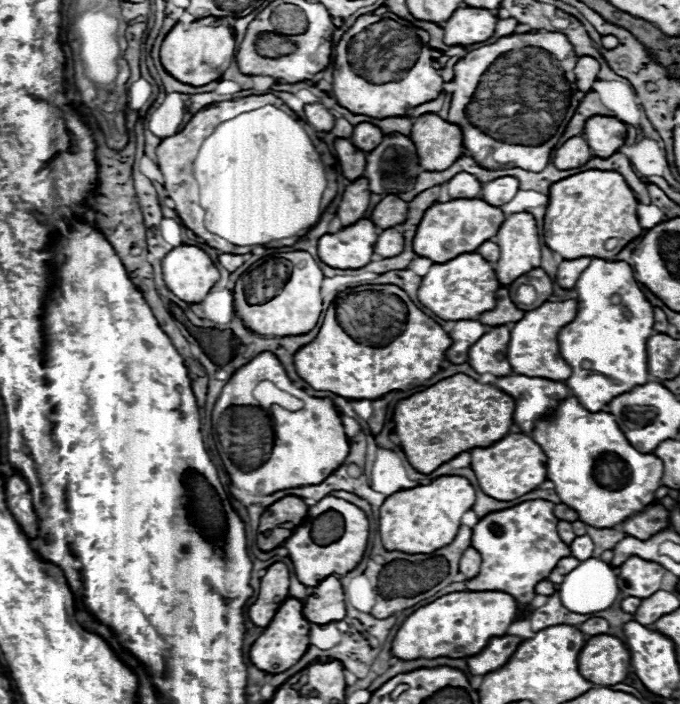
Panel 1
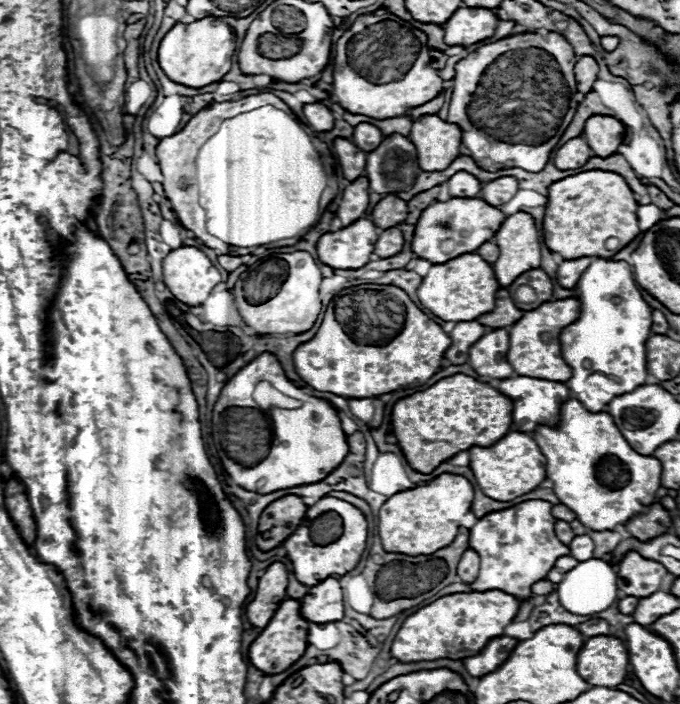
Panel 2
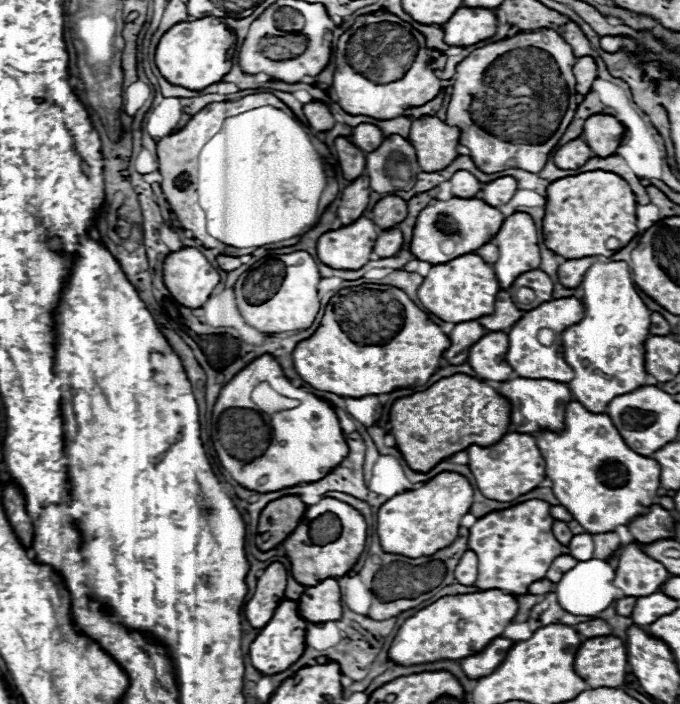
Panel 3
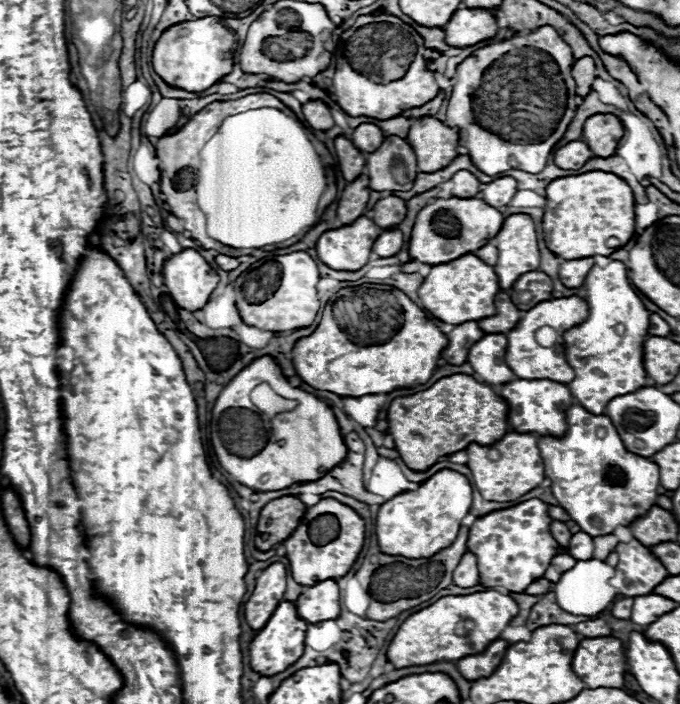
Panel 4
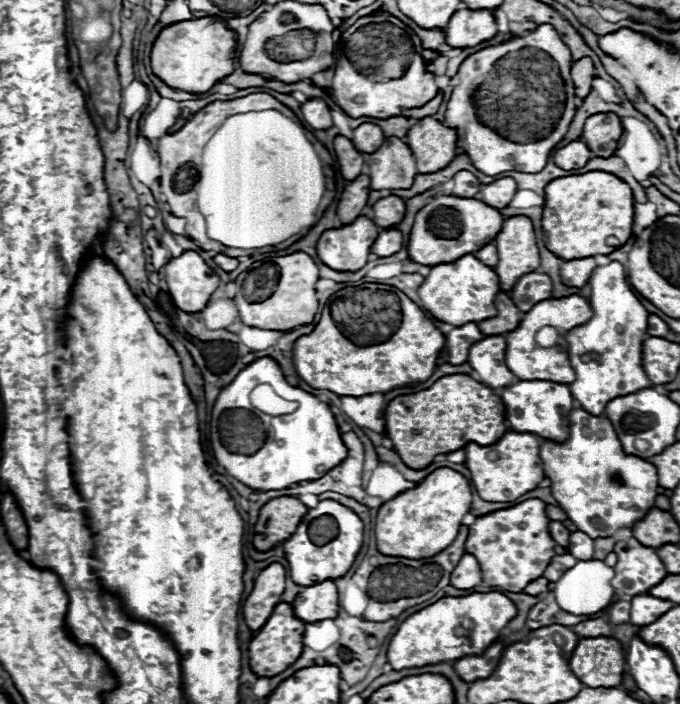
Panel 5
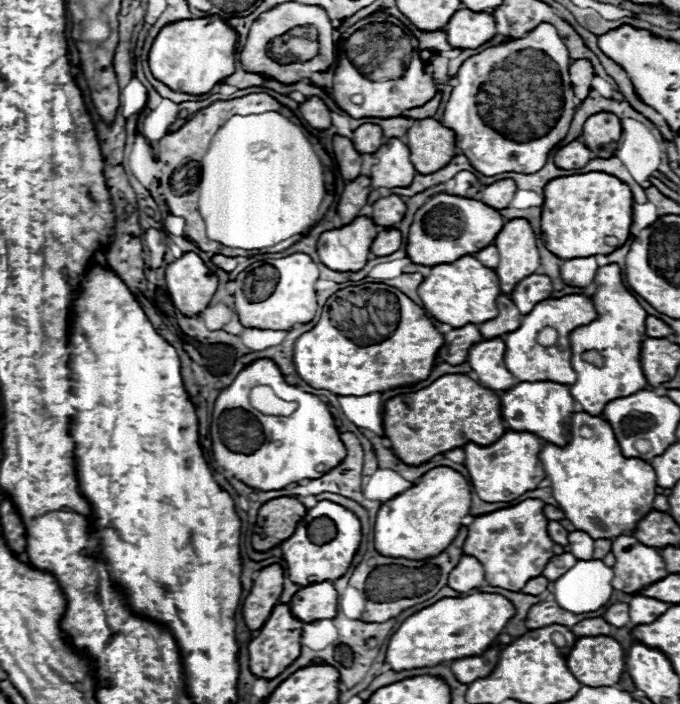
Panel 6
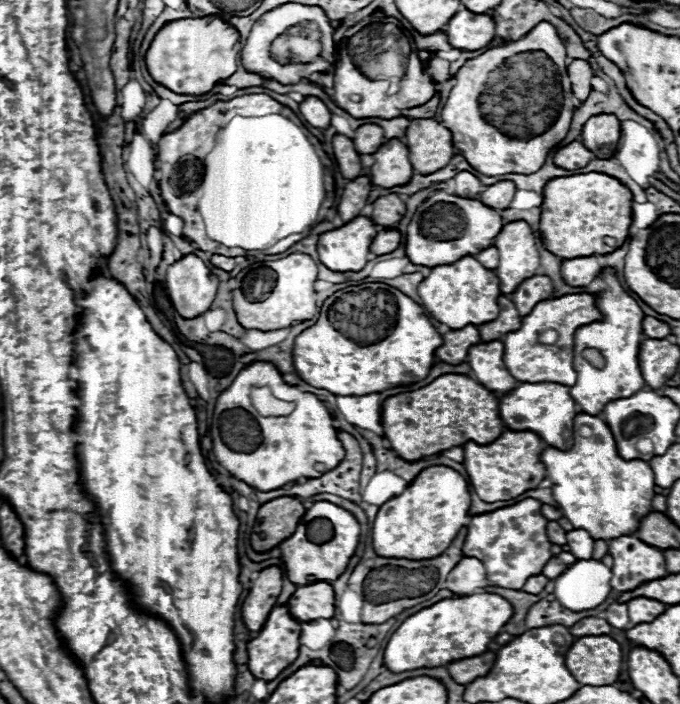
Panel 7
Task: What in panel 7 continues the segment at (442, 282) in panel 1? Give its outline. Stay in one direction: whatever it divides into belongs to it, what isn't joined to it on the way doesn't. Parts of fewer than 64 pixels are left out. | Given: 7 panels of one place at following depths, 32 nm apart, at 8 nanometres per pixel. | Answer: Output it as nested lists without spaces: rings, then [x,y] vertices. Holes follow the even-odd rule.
[[[464,256],[454,264],[444,264],[432,268],[430,276],[426,276],[418,284],[418,294],[422,298],[422,306],[442,324],[452,330],[464,328],[466,324],[484,324],[498,316],[498,296],[500,296],[500,280],[494,270],[484,268],[474,256]]]

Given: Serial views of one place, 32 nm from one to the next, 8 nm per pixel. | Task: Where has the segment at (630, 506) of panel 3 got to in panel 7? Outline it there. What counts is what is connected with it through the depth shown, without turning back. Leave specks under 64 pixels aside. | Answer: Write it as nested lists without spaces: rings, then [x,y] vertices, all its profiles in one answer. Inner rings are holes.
[[[578,412],[574,418],[574,444],[568,450],[546,446],[540,454],[546,476],[552,480],[552,494],[562,514],[574,528],[588,530],[594,540],[612,540],[634,534],[640,520],[652,512],[654,472],[644,460],[624,460],[618,454],[610,426],[598,418]]]

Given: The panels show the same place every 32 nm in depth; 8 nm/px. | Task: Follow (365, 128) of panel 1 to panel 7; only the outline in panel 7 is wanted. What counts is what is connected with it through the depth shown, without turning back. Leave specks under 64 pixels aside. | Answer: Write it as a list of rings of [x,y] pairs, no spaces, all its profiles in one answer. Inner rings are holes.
[[[364,124],[354,132],[352,142],[360,154],[374,154],[384,144],[382,128],[376,124]]]

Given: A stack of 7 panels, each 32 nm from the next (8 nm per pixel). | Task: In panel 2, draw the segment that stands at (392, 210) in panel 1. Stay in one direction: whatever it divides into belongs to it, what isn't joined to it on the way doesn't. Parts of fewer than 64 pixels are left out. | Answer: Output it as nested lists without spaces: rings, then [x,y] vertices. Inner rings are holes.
[[[390,194],[390,196],[382,198],[382,200],[374,206],[374,210],[372,210],[372,222],[374,222],[378,228],[386,230],[386,228],[392,228],[392,226],[404,222],[404,220],[406,220],[406,214],[408,214],[406,202],[404,202],[402,198],[398,198],[398,196],[392,196],[392,194]]]

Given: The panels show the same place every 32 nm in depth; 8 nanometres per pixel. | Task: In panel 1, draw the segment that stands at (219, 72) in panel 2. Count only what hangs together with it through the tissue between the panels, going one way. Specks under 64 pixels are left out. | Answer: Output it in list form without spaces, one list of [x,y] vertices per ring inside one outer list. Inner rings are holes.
[[[206,16],[194,22],[178,22],[162,42],[160,60],[170,76],[184,84],[204,86],[212,80],[220,80],[224,70],[230,66],[236,52],[234,28],[224,22],[224,18]]]

